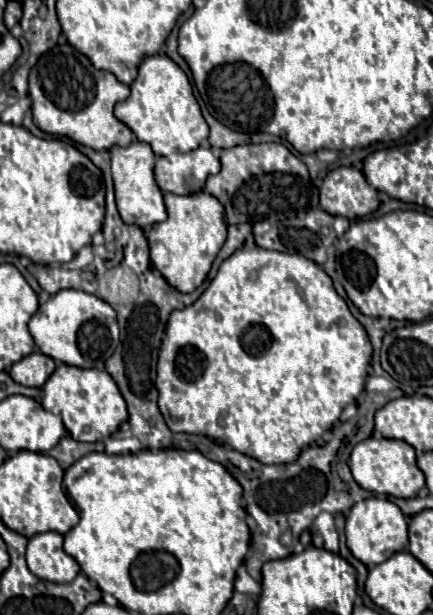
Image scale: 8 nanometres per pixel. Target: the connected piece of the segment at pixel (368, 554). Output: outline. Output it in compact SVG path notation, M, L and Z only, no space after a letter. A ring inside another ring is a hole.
M372 496L350 510L346 518L346 544L362 564L372 568L382 560L388 560L394 552L404 552L408 548L408 522L396 504Z

